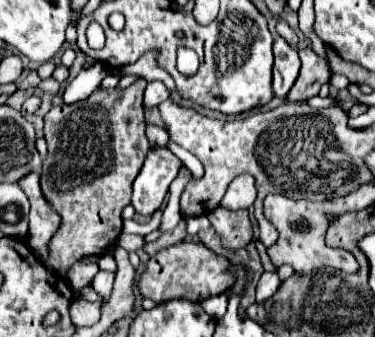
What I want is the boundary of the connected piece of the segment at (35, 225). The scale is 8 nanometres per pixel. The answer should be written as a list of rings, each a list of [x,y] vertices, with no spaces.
[[[37,172],[25,174],[17,184],[21,186],[21,190],[27,194],[27,198],[31,202],[31,214],[29,214],[31,240],[29,240],[29,248],[33,250],[33,254],[39,260],[45,260],[47,240],[57,230],[59,216],[57,216],[57,212],[53,214],[53,208],[45,202],[45,198],[41,194],[41,188],[37,188]]]

